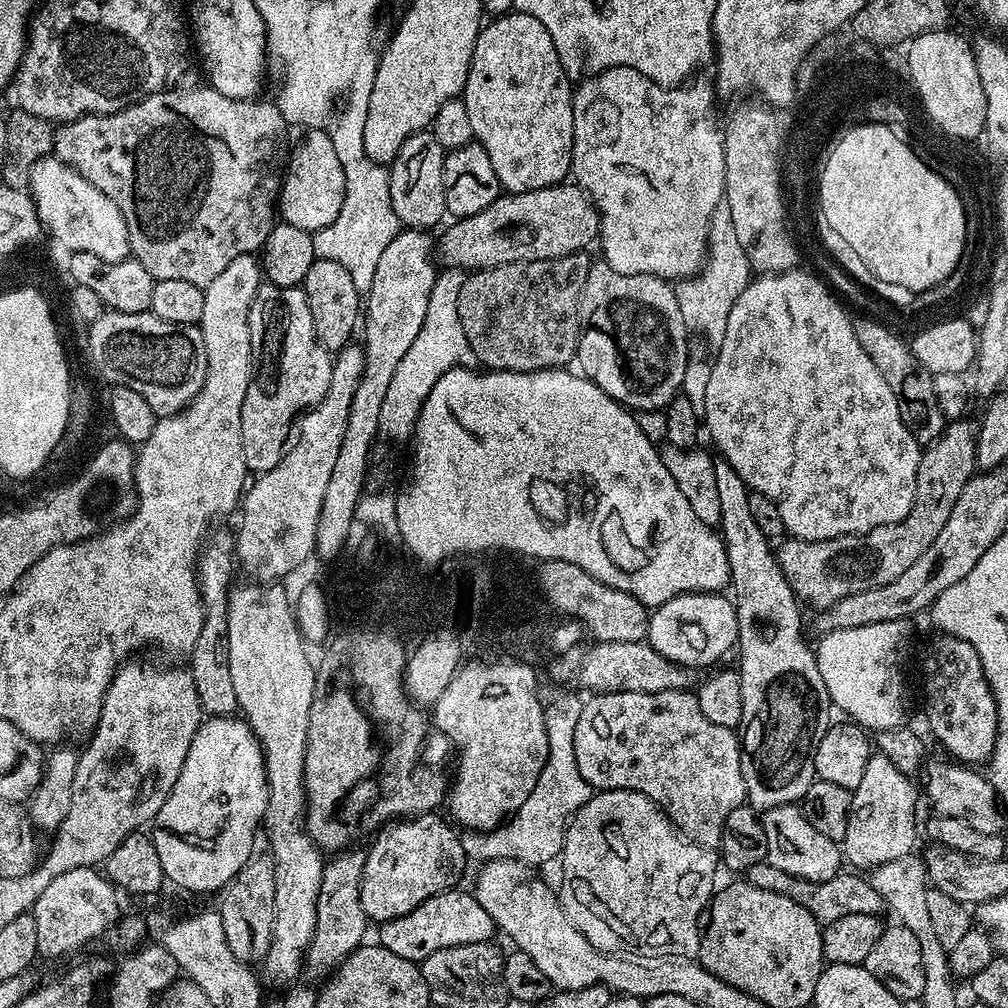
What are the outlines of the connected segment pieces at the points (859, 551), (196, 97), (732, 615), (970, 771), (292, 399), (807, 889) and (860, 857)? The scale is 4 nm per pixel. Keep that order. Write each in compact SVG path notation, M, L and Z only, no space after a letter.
M949 419L944 426L944 433L932 444L927 445L920 453L918 462L918 478L916 479L916 497L914 506L906 518L896 524L878 526L874 530L858 536L839 536L829 540L798 540L788 538L775 549L776 561L792 588L797 601L806 603L812 610L823 610L834 606L834 602L842 602L842 598L850 598L850 594L858 594L862 590L870 590L874 586L886 586L886 582L894 582L898 574L910 570L922 554L926 554L926 546L938 538L942 526L950 519L950 510L954 510L954 502L958 502L958 494L962 494L962 486L966 486L969 478L977 475L976 466L976 430L975 419Z
M211 86L196 87L155 92L153 96L147 96L145 100L131 104L121 112L105 116L83 116L70 121L69 124L61 124L56 128L54 156L62 163L71 165L82 178L96 186L102 194L106 194L107 198L114 202L115 206L118 206L126 222L131 255L138 262L142 262L146 270L150 270L153 281L178 278L181 282L194 282L194 286L205 289L210 282L214 282L214 278L218 278L218 274L222 274L222 270L226 270L226 266L230 266L230 262L234 262L234 258L259 253L273 224L277 223L280 185L290 160L290 143L288 144L290 125L280 113L279 103L272 101L271 104L268 100L262 100L263 98L239 100L226 97Z
M687 592L685 596L670 598L649 615L646 642L658 654L687 668L703 670L707 664L720 660L738 644L736 606L724 594Z
M929 759L923 765L922 775L924 774L924 788L922 784L922 792L928 795L928 800L932 803L932 812L949 816L950 818L958 818L970 822L970 826L974 826L974 830L982 830L982 834L1001 835L1005 830L1004 816L1002 805L996 795L996 791L992 789L992 783L988 780L987 775L980 776L975 767L965 766L960 762L949 762L944 760Z
M267 282L261 283L254 302L250 306L250 346L252 347L252 377L242 402L242 454L246 458L249 473L259 474L274 470L300 437L300 419L309 408L318 406L326 398L330 386L333 357L316 340L314 318L310 318L310 306L306 302L303 287L279 288Z
M767 860L758 862L758 866L750 866L746 874L746 883L750 886L758 886L758 890L770 890L774 894L782 894L786 898L794 898L798 906L806 906L810 914L822 926L830 922L838 922L846 914L874 914L880 916L885 911L886 905L882 894L874 890L871 879L864 880L860 874L853 874L851 871L841 871L839 876L830 878L826 882L810 882L794 878L794 874L786 874L786 870L778 870L778 866L769 864Z
M872 754L869 755L868 761L866 762L866 771L862 774L862 782L858 782L856 788L851 789L852 794L852 805L850 806L850 814L848 815L848 821L846 822L846 838L842 842L842 856L845 861L848 860L853 864L851 867L856 870L864 870L860 868L865 868L865 870L871 870L882 866L886 862L894 862L894 858L902 858L903 856L909 855L913 851L912 848L916 844L916 792L918 796L918 788L912 785L913 781L903 773L902 770L898 770L897 766L894 766L894 763L890 758L881 755L881 754Z

